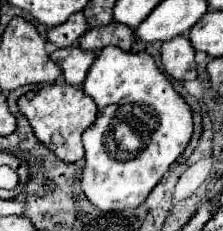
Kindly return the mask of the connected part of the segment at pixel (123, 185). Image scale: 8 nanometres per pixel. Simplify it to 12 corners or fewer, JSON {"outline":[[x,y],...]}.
{"outline":[[104,47],[82,85],[82,189],[146,201],[192,137],[152,55]]}

